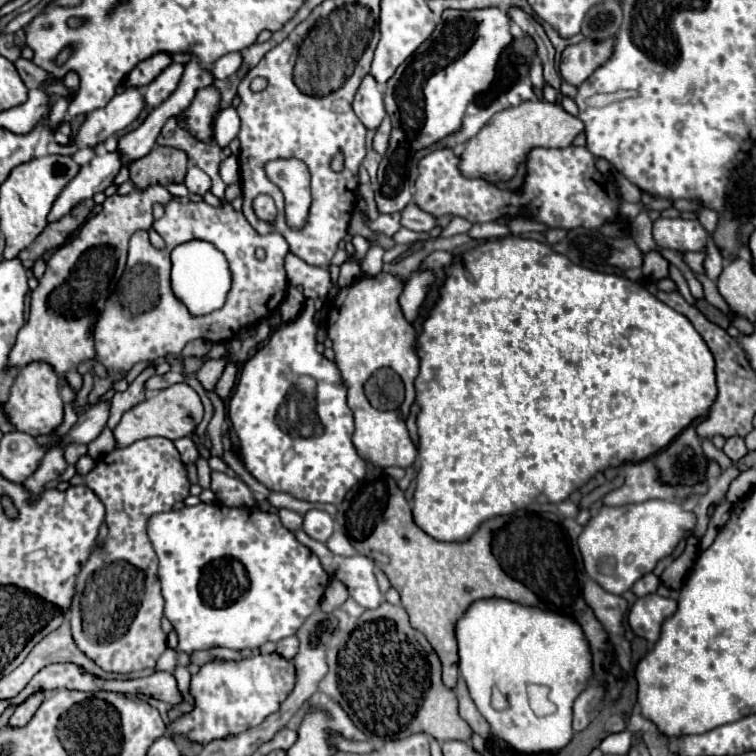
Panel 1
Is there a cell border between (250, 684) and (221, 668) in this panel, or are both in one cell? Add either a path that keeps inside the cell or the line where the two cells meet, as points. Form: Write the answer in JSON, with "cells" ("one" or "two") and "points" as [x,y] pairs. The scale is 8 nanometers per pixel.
{"cells":"one","points":[[235,680]]}

